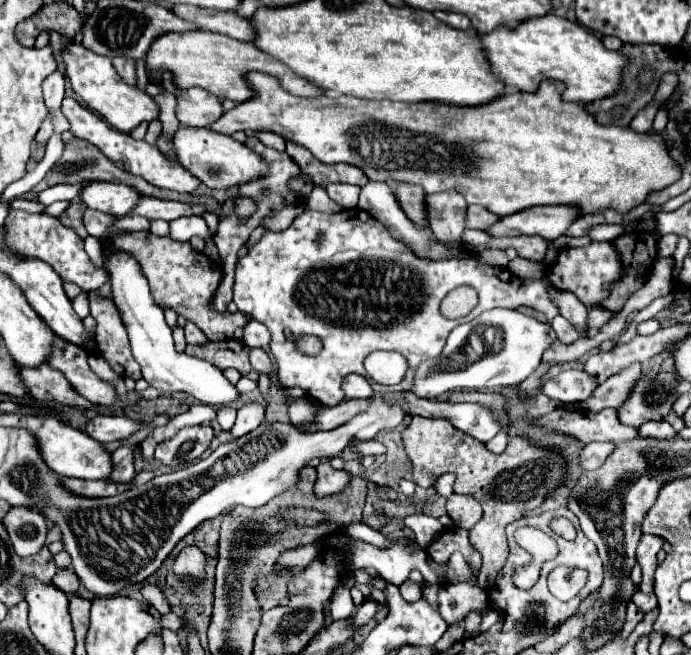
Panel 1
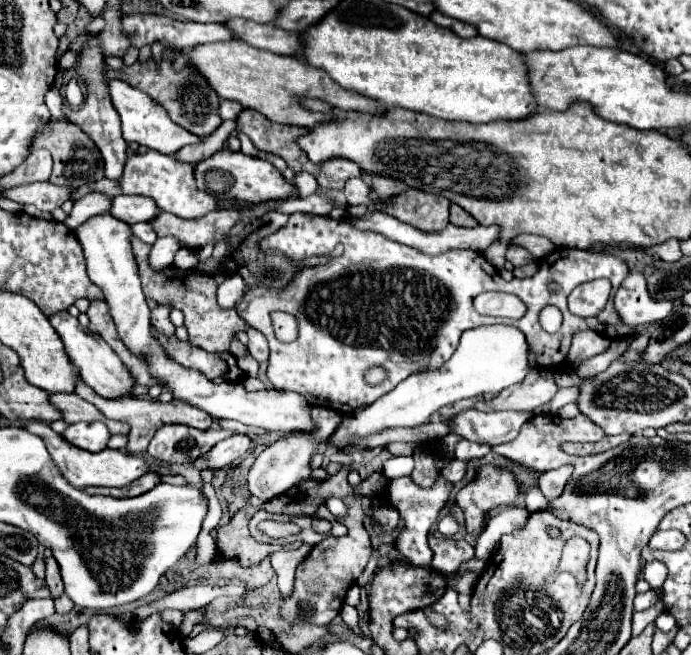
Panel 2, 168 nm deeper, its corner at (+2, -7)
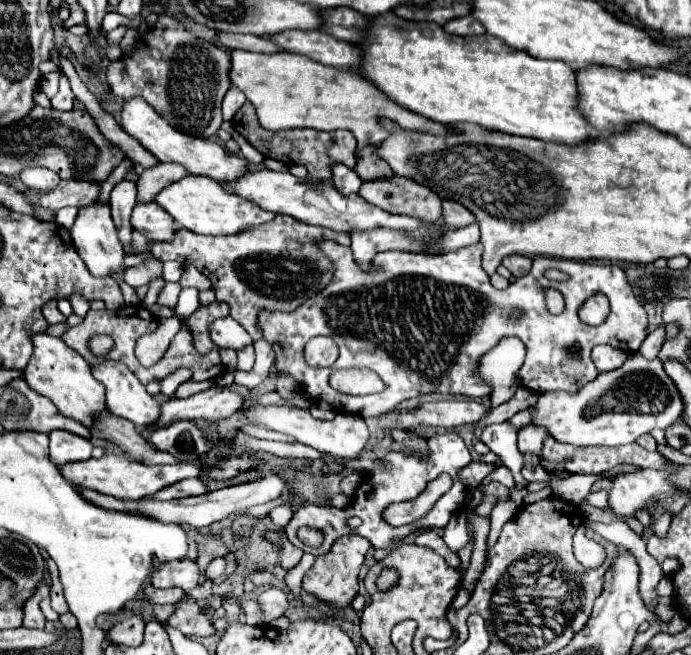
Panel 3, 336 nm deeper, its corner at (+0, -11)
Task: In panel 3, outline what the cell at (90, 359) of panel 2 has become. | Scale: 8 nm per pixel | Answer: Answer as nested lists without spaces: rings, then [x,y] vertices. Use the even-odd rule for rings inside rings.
[[[103,361],[91,367],[93,377],[105,385],[107,409],[123,419],[133,421],[137,427],[149,427],[157,421],[159,403],[153,399],[139,379],[121,361]]]

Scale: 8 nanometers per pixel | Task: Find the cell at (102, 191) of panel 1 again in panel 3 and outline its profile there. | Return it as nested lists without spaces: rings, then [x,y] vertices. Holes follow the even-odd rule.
[[[137,203],[131,215],[133,229],[141,231],[149,241],[165,241],[173,239],[175,223],[165,209],[161,209],[157,203]]]

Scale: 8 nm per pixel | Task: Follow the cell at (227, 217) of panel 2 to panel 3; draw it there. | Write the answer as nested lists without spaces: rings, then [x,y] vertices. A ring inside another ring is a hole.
[[[277,215],[269,223],[239,231],[235,235],[197,235],[187,229],[177,229],[171,241],[151,243],[151,253],[163,261],[173,259],[193,265],[209,277],[213,285],[219,285],[219,289],[215,289],[217,301],[229,303],[231,317],[243,325],[251,339],[257,341],[261,331],[257,331],[255,319],[261,309],[293,311],[329,283],[333,273],[333,269],[329,269],[329,259],[313,247],[313,243],[321,239],[333,239],[341,245],[349,245],[347,233],[307,225],[291,215]]]

